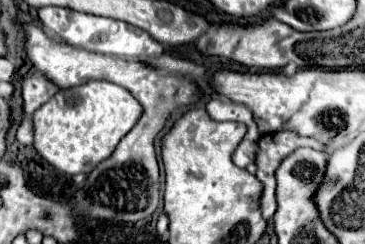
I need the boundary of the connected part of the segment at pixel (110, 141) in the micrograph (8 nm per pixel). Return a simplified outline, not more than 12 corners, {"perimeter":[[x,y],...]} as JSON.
{"perimeter":[[124,87],[60,89],[32,115],[34,147],[90,173],[136,125]]}

